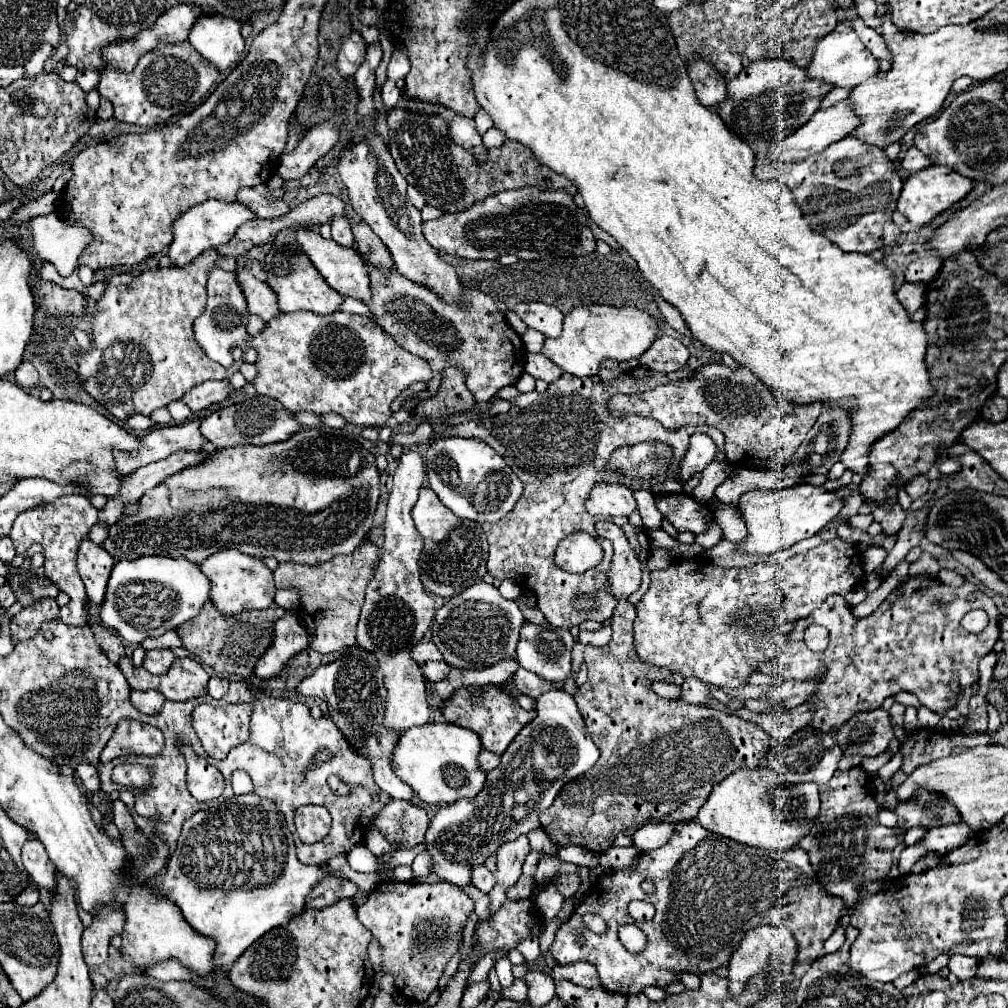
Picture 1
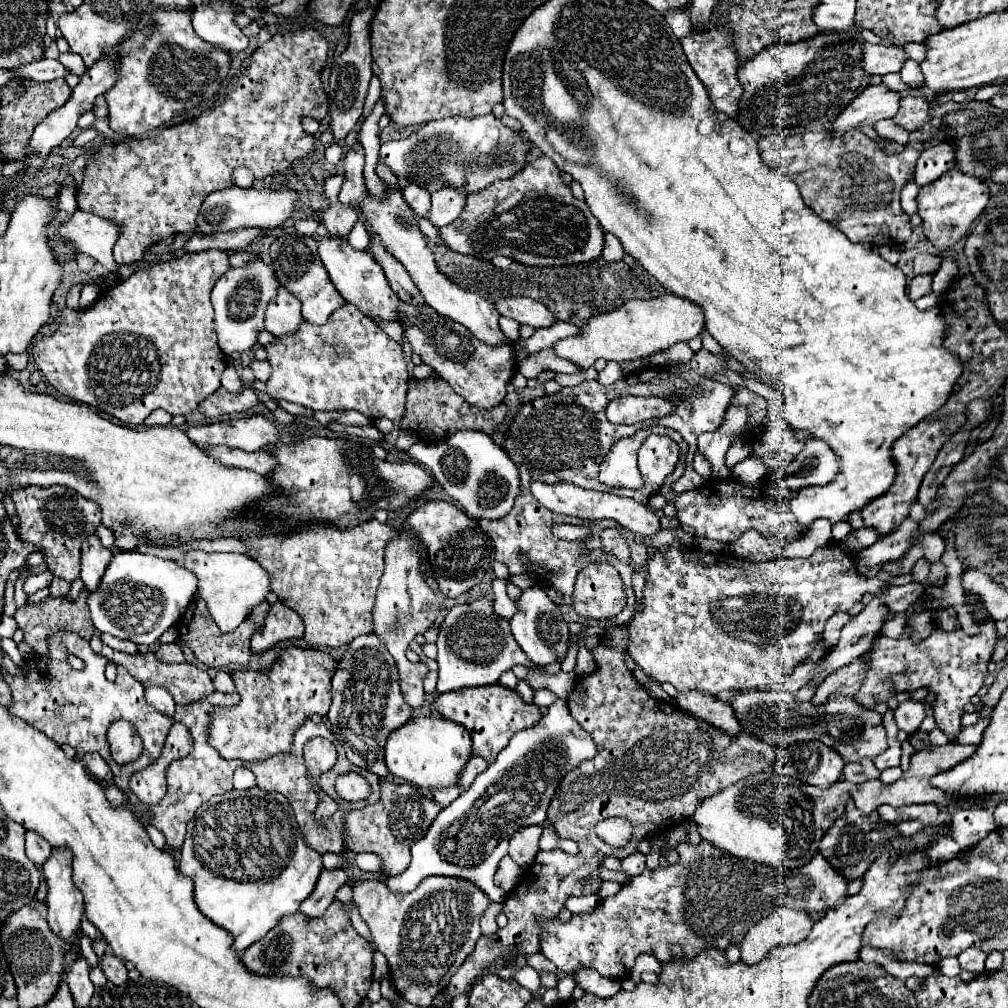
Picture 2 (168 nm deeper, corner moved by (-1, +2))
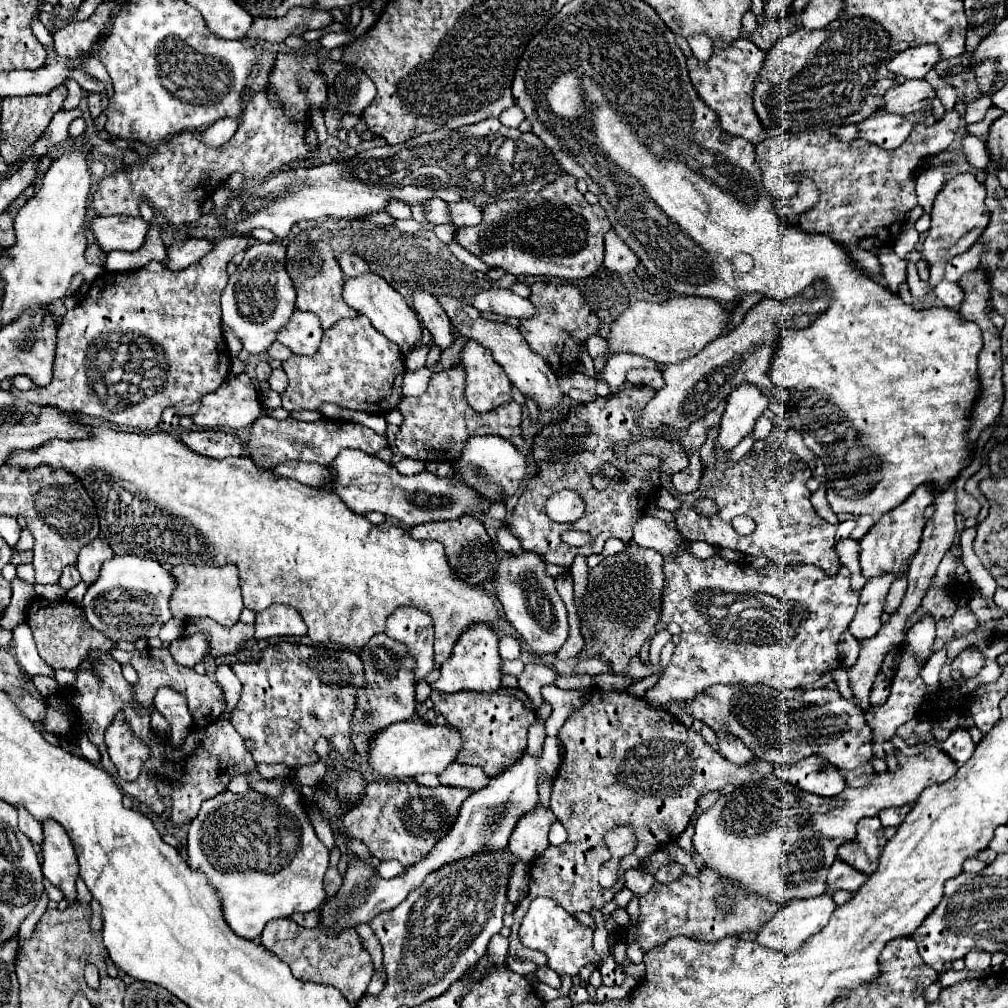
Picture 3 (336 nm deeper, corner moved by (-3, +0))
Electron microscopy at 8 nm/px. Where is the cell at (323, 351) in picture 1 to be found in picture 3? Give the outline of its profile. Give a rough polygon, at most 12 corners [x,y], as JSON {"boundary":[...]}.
{"boundary":[[366,316],[342,318],[314,356],[282,368],[282,408],[384,416],[404,354]]}

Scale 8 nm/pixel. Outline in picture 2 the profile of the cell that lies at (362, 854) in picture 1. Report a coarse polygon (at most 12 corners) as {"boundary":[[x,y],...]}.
{"boundary":[[356,854],[356,866],[370,874],[382,874],[376,854]]}

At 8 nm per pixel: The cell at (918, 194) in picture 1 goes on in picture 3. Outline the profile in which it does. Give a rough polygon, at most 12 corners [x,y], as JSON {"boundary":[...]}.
{"boundary":[[958,174],[936,194],[920,254],[928,284],[986,228],[986,188]]}

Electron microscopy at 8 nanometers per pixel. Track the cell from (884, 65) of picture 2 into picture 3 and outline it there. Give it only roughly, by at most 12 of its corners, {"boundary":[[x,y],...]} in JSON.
{"boundary":[[932,44],[908,48],[886,62],[904,78],[924,78],[940,60]]}

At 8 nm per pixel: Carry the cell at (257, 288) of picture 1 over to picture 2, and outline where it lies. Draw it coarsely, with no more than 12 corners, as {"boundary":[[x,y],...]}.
{"boundary":[[286,288],[268,304],[266,330],[280,338],[304,322]]}

